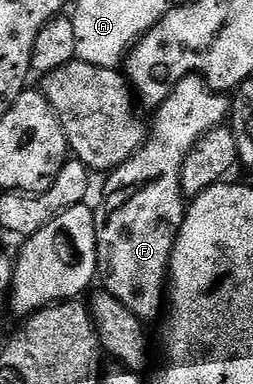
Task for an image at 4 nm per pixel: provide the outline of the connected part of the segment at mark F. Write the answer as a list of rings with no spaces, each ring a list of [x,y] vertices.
[[[198,74],[185,76],[164,98],[164,102],[153,113],[154,121],[148,124],[146,144],[136,155],[128,158],[106,180],[106,224],[98,229],[98,274],[102,280],[101,287],[111,292],[136,318],[149,322],[163,315],[164,293],[168,288],[168,273],[170,270],[170,255],[174,249],[176,238],[182,229],[188,207],[187,197],[182,195],[182,167],[196,142],[213,128],[223,127],[230,114],[230,100],[223,93],[212,90],[208,82]]]

